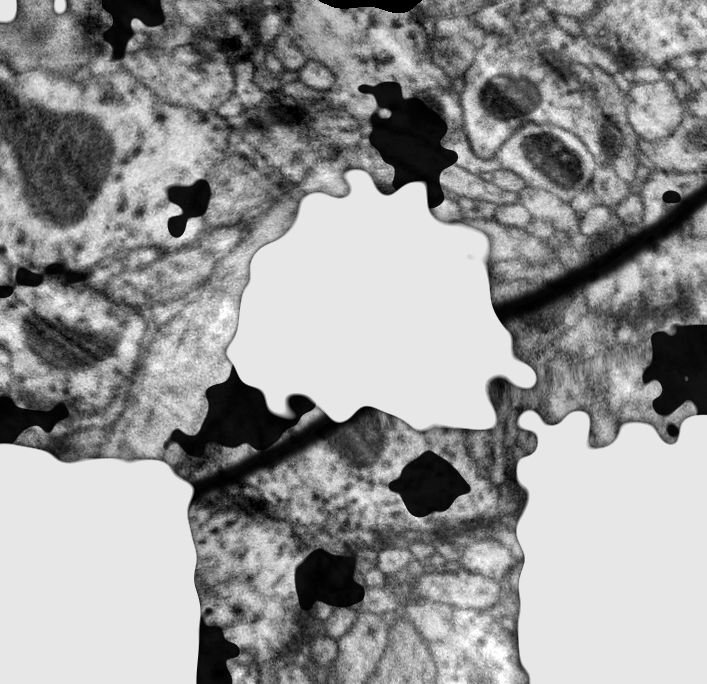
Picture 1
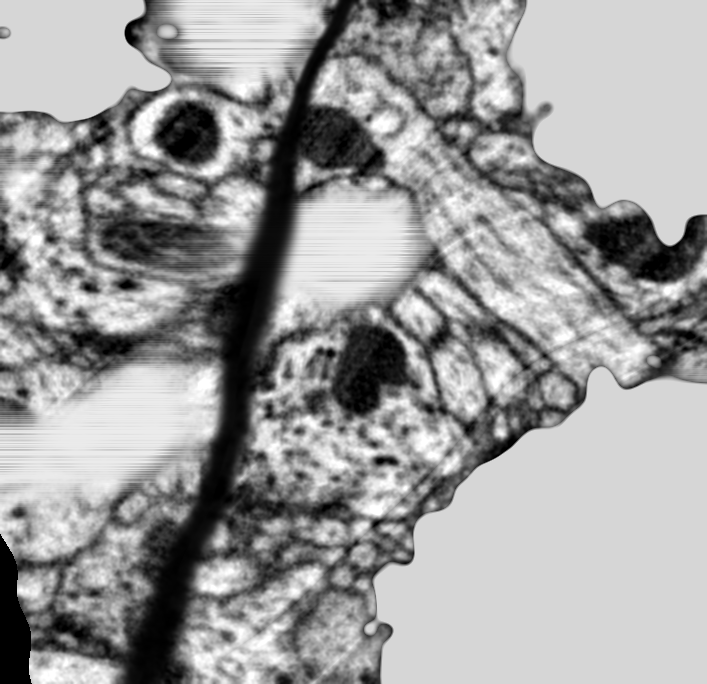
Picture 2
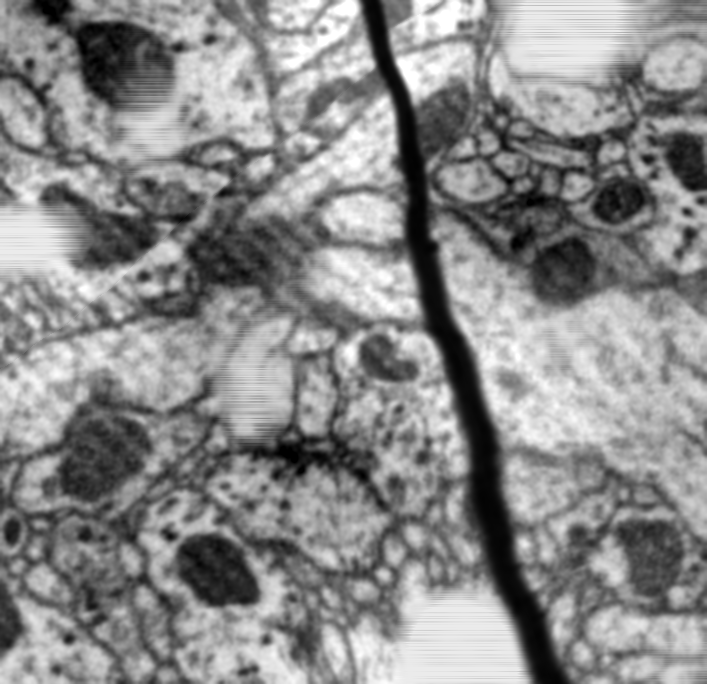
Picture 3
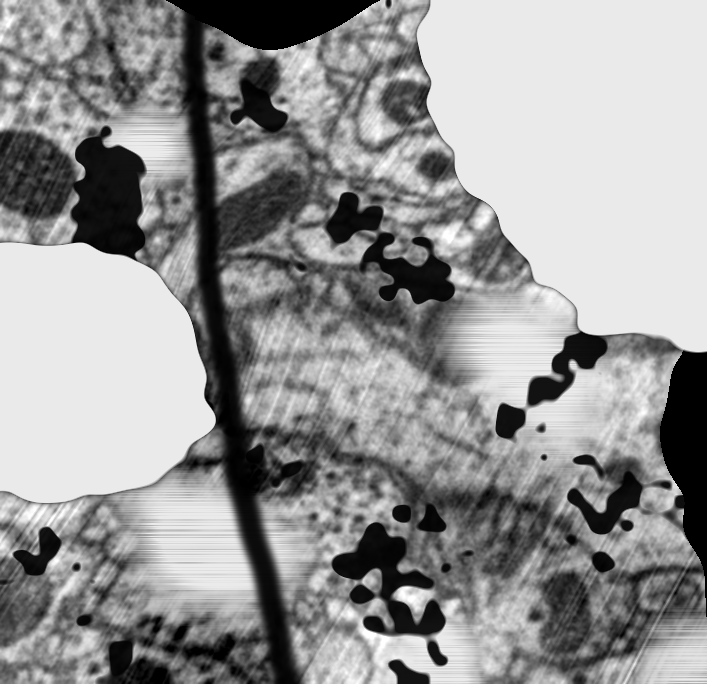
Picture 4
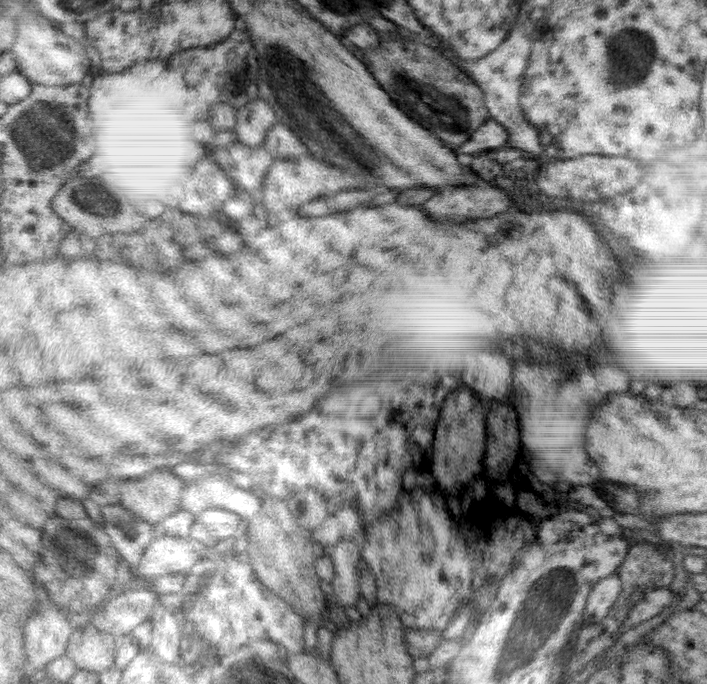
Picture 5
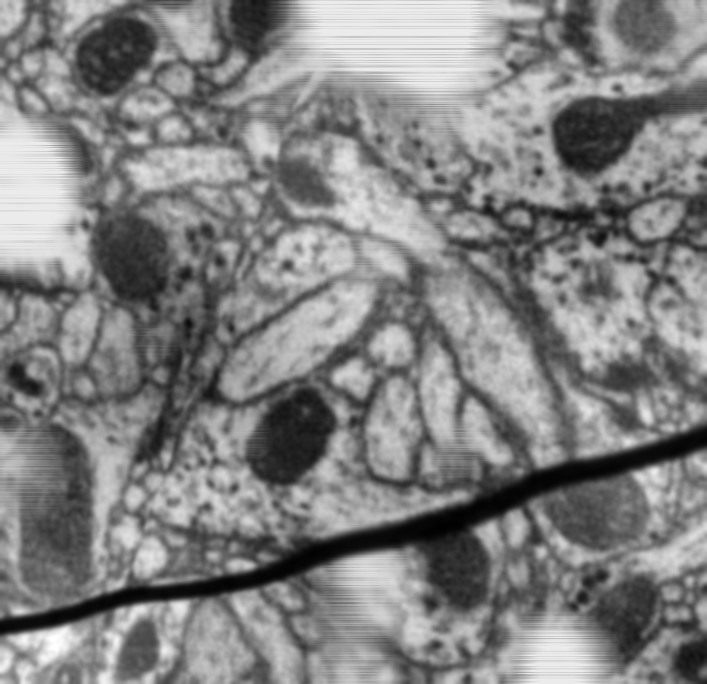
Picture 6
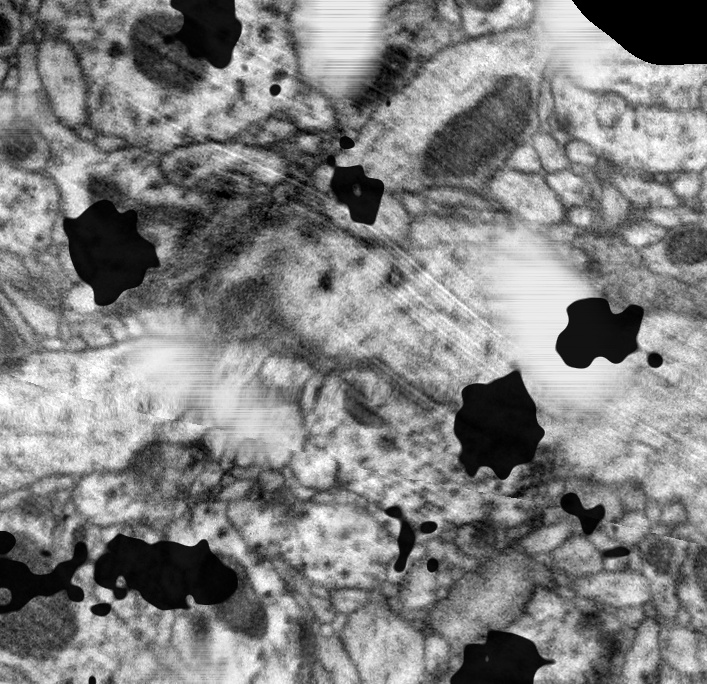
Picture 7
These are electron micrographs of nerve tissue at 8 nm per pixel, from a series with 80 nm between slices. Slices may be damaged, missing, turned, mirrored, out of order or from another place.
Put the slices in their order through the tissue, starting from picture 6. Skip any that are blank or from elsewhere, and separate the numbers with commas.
6, 1, 2, 4, 3, 7, 5

